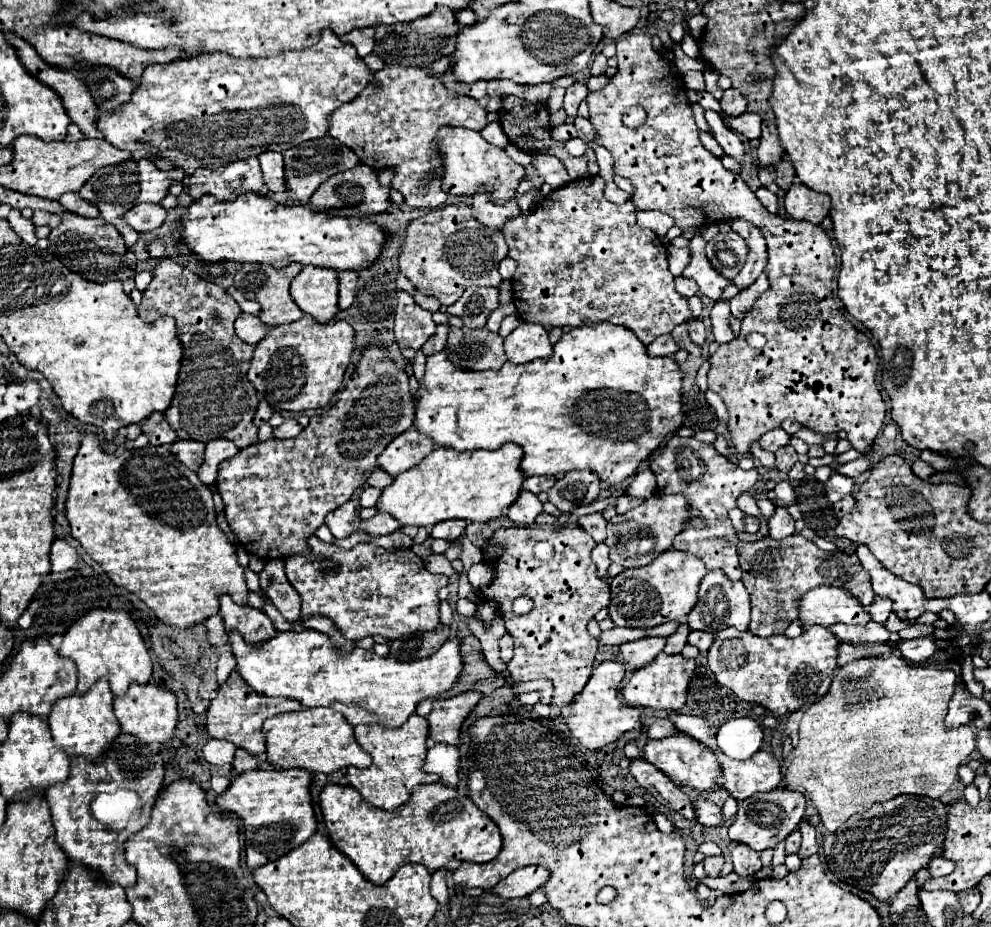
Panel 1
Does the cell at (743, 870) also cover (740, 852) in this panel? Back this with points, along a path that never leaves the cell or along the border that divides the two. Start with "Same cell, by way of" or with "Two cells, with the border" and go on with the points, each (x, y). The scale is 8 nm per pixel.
Same cell, by way of (738, 861)

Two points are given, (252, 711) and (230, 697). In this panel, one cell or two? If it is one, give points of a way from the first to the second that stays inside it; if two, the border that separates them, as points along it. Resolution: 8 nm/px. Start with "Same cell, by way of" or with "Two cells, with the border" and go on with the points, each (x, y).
Same cell, by way of (238, 710)

